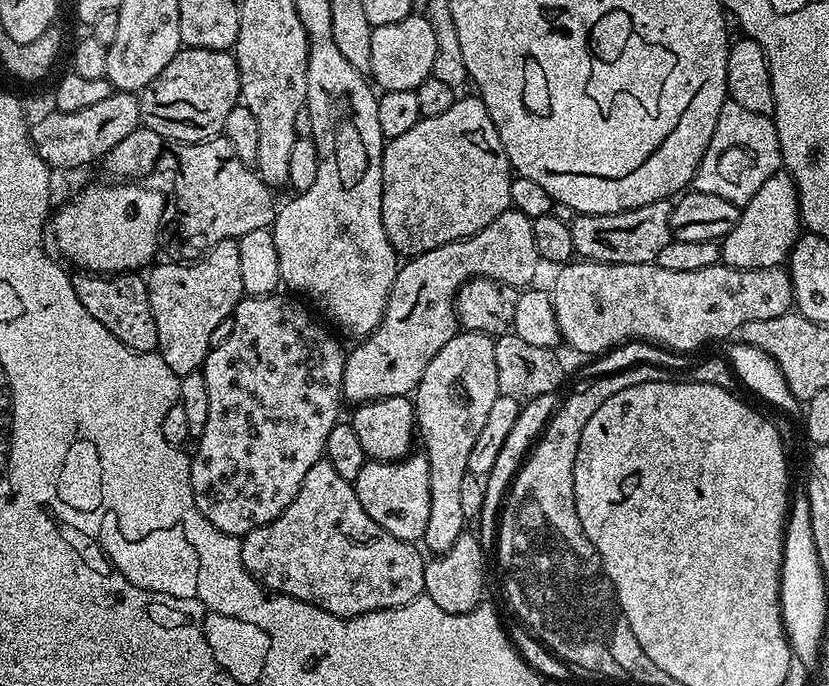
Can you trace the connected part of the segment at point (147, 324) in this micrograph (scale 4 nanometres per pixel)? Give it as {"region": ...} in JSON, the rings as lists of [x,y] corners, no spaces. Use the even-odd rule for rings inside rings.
{"region":[[[112,274],[107,278],[84,278],[75,281],[76,293],[82,306],[114,334],[117,344],[124,344],[133,352],[155,352],[158,342],[158,326],[154,326],[154,314],[148,301],[148,285],[136,274]]]}

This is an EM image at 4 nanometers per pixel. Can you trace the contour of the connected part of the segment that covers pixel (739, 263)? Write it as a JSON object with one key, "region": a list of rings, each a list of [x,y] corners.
{"region":[[[781,170],[763,183],[762,188],[741,207],[738,226],[720,244],[720,259],[732,268],[778,268],[802,235],[800,194],[787,171]]]}

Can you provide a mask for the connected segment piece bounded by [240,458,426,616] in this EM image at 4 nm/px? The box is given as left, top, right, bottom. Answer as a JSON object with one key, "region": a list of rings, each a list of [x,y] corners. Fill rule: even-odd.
{"region":[[[323,458],[318,462],[314,462],[314,466],[310,466],[310,471],[306,473],[306,478],[302,478],[302,490],[298,490],[294,502],[290,502],[290,506],[286,506],[286,510],[274,522],[247,532],[240,540],[240,549],[242,550],[244,568],[265,590],[280,592],[284,596],[301,600],[307,604],[313,604],[335,616],[361,616],[367,612],[397,608],[403,604],[410,603],[415,596],[421,595],[424,590],[425,553],[413,541],[394,538],[394,534],[389,534],[388,531],[382,530],[382,526],[378,526],[378,522],[374,522],[374,518],[370,518],[370,514],[366,514],[366,510],[362,510],[362,502],[358,502],[358,494],[353,481],[340,477],[335,472],[334,466],[330,466],[330,462]]]}

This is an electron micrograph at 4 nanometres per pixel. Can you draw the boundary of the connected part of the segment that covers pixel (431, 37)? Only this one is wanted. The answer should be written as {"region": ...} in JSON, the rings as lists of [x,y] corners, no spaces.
{"region":[[[424,14],[407,16],[402,18],[402,22],[390,22],[390,26],[378,26],[372,29],[372,37],[370,38],[371,79],[377,89],[386,92],[390,90],[410,90],[415,92],[421,82],[433,75],[432,67],[435,64],[437,54],[438,39],[435,37],[434,27]]]}

